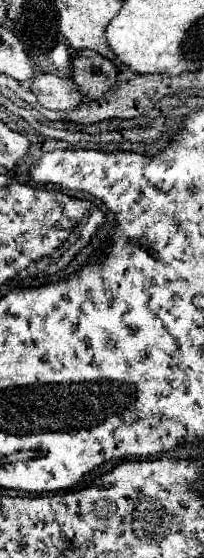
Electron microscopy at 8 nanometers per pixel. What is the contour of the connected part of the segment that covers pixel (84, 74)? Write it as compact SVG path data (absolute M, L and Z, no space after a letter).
M93 50L73 56L73 82L89 100L101 100L117 82L117 66Z

